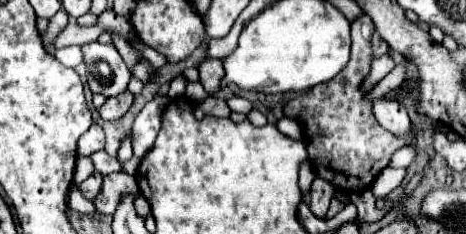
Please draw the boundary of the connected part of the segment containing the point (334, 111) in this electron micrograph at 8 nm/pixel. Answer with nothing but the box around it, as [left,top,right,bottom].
[284,16,416,194]

